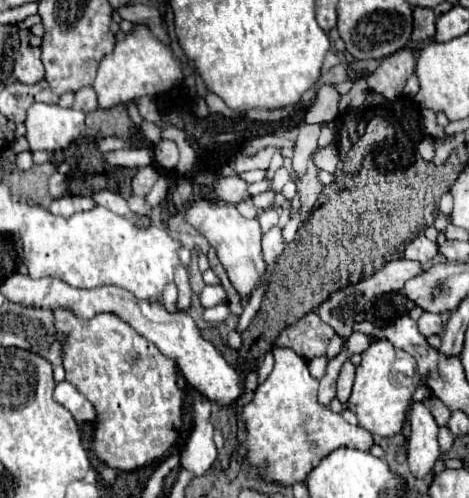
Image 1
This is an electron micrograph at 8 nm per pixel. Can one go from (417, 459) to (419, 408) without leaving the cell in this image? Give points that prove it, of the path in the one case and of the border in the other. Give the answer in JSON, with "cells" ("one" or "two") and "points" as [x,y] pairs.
{"cells":"one","points":[[415,426]]}

